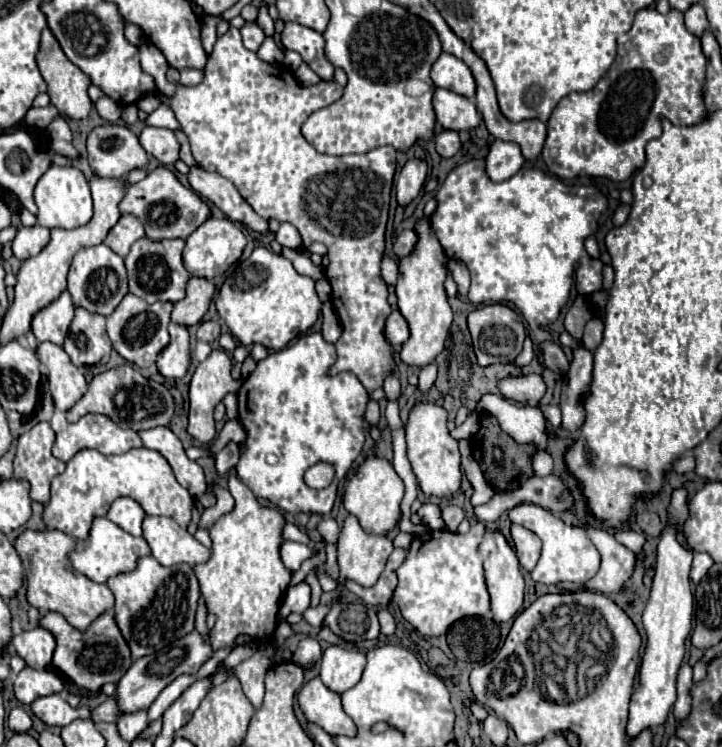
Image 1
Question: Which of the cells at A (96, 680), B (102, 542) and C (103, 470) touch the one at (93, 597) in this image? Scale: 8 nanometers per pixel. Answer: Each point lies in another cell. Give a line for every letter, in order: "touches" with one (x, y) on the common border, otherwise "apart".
A: touches (71, 624)
B: touches (78, 570)
C: touches (62, 532)

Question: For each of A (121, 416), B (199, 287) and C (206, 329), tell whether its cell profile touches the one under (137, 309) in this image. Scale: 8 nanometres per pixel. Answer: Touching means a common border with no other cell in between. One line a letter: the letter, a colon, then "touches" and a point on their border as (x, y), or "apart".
A: touches (133, 366)
B: touches (171, 312)
C: apart

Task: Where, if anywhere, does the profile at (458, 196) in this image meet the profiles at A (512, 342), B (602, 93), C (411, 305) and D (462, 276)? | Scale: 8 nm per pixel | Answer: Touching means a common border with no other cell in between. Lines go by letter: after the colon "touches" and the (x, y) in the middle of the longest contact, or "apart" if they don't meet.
A: touches (504, 303)
B: touches (555, 174)
C: touches (437, 238)
D: touches (467, 269)

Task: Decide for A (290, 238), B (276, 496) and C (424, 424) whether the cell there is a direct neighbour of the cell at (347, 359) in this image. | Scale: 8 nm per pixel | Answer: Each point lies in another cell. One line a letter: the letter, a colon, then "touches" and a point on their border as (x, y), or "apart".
A: touches (298, 231)
B: touches (356, 378)
C: apart

